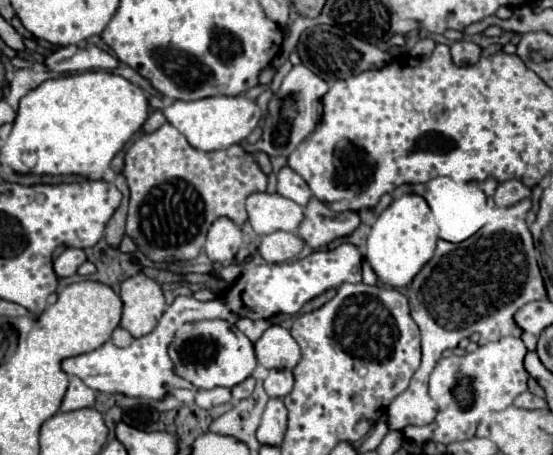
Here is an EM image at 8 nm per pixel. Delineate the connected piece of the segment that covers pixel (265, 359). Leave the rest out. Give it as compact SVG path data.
M270 326L254 342L256 360L264 368L286 368L292 370L300 360L300 346L282 326Z

